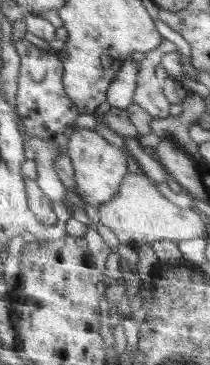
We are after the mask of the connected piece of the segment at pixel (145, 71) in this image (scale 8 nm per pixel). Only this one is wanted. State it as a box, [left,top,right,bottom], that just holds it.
[135,39,178,118]

